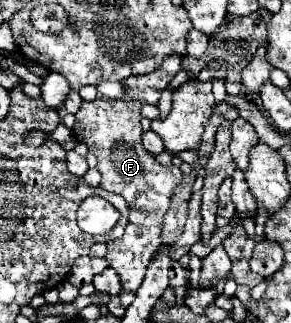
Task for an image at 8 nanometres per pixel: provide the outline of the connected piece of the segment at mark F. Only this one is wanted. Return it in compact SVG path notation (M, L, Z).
M97 96L95 112L89 114L89 102L83 102L81 110L75 114L73 134L79 142L85 142L89 150L97 156L97 170L101 172L101 188L121 194L129 204L129 224L119 240L107 242L107 262L119 274L123 290L137 292L145 276L145 268L153 252L161 244L161 222L171 204L171 192L181 182L181 170L175 166L161 166L155 162L142 144L141 106L127 102L124 97L112 100L107 96Z

